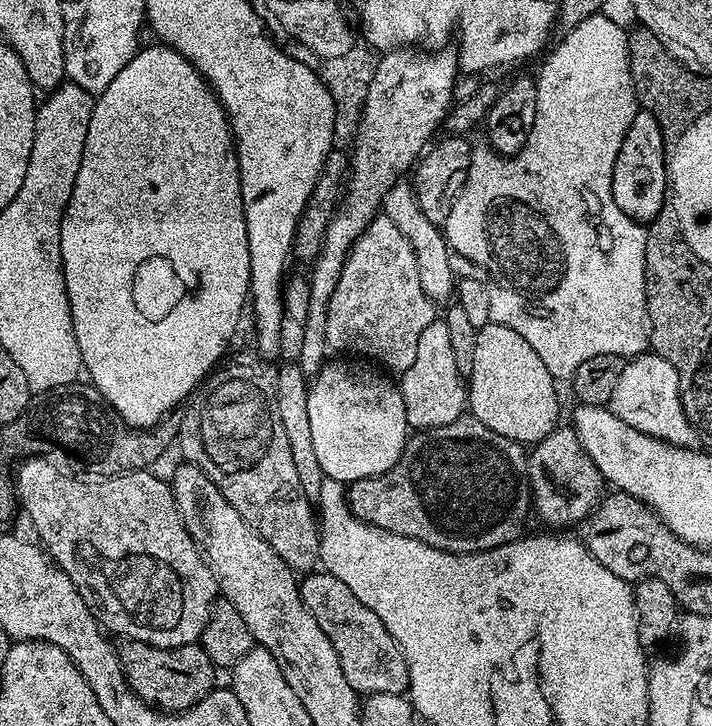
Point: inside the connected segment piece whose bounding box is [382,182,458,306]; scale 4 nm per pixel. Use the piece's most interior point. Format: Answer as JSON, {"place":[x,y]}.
{"place":[439,279]}

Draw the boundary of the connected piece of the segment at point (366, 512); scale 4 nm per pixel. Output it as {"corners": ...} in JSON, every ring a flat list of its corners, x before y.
{"corners":[[465,414,446,426,413,431,406,443,404,443,404,449,398,458,398,462,394,462,391,470,383,472,380,476,354,480,347,485,348,506,352,515,359,518,362,522,378,526,382,530,390,530,394,534,402,534,406,538,420,540,422,543,434,546,443,552,484,552,488,548,497,548,503,544,509,544,511,540,519,540,521,536,525,535,526,528,524,528,524,523,528,520,528,512,530,516,529,493,527,491,525,491,526,493,519,492,518,489,512,488,511,482,508,481,508,468,515,466,516,459,520,456,520,451,522,451,522,448,519,443,510,442,502,434,488,429,482,422,476,420,473,415]]}

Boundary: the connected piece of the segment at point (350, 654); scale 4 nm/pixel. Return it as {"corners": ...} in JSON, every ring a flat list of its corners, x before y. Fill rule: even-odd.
{"corners":[[313,570,299,581,300,597,314,614,318,626,322,626,322,634,330,638,330,646,334,646,334,654,338,654,338,662,342,666,342,674,346,682,357,694,373,696,374,694,401,694,408,690,408,667,404,661,402,650,396,639,386,630,382,618,370,610,358,598,354,598,350,586,327,570]]}

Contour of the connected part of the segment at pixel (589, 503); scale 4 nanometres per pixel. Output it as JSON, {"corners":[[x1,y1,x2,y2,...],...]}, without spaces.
{"corners":[[557,426,548,436,531,449,532,465,528,468,528,476,532,479,533,493,544,488,544,472,556,484,561,484,568,492,540,492,534,496,534,512,548,524,572,524,583,521,592,515,601,503,606,492,606,481,602,473,594,466,594,462,584,452,578,442,576,431,571,426]]}

